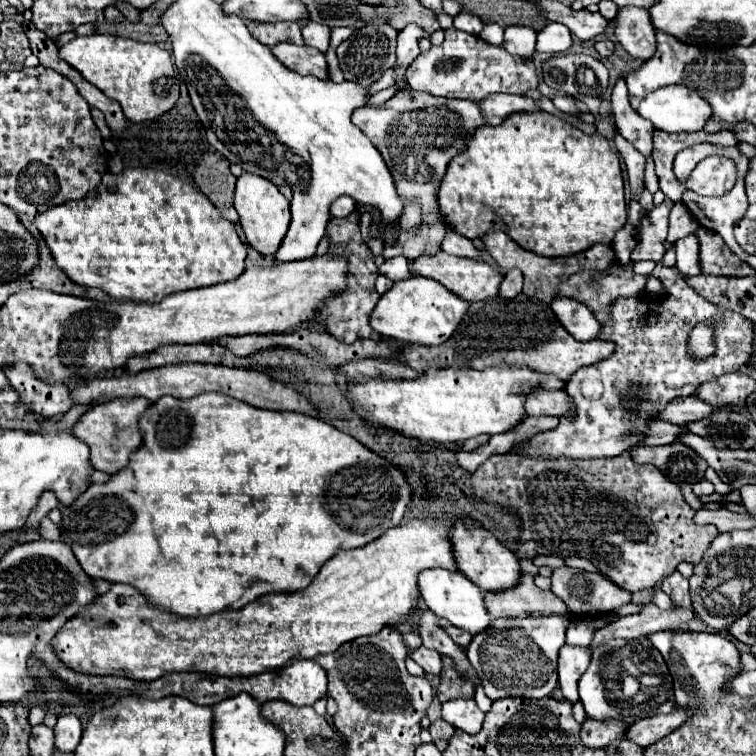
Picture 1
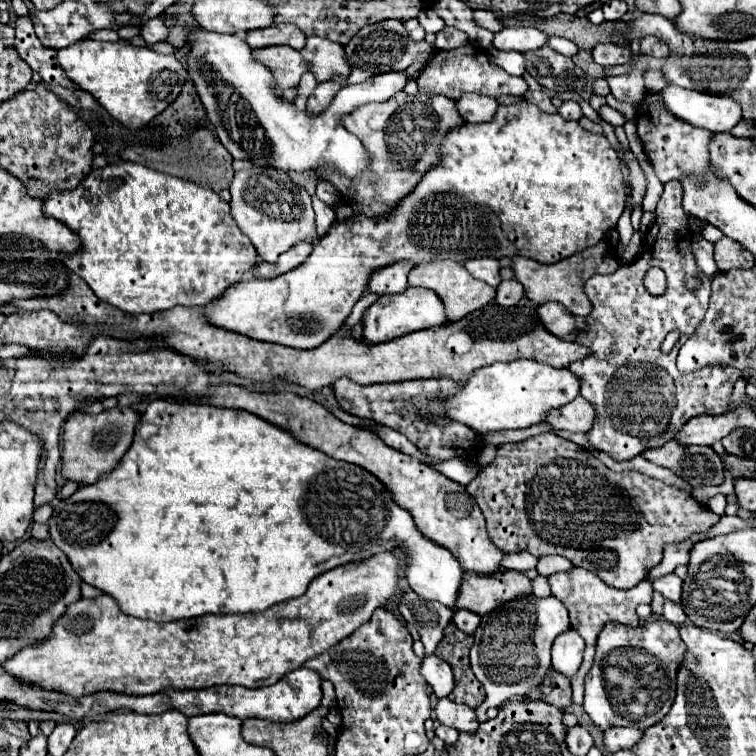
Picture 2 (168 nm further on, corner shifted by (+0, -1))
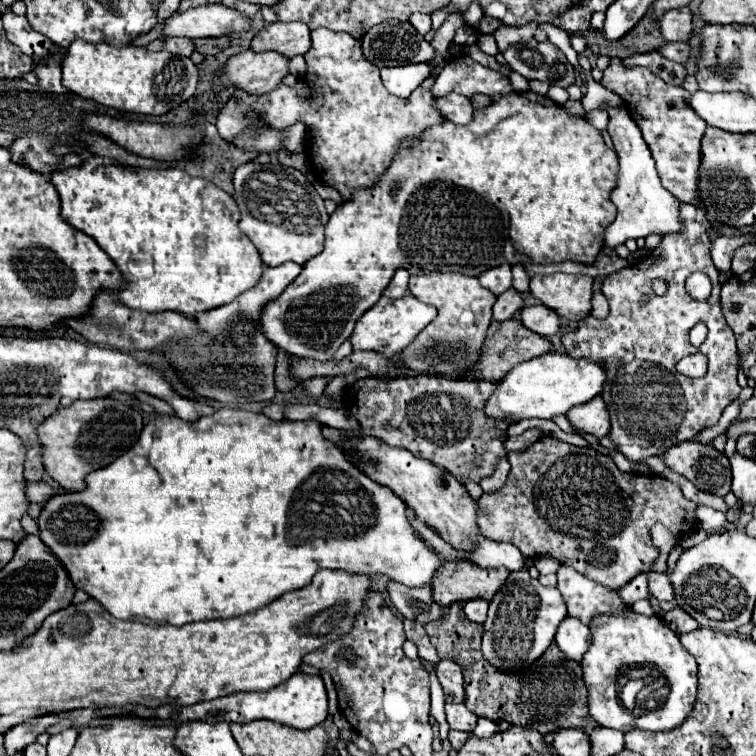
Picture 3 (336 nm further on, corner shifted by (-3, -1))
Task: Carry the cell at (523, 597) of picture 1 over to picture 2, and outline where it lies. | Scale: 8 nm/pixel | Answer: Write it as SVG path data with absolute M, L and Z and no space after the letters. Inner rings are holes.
M501 570L493 576L477 576L473 572L465 572L457 596L457 608L467 608L483 616L503 602L527 594L531 594L531 580L521 572Z

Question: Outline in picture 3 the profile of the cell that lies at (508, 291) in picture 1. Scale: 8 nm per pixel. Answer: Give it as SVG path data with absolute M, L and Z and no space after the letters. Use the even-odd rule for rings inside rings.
M510 288L502 292L494 304L494 318L496 320L508 320L522 308L522 294L516 292L516 288Z

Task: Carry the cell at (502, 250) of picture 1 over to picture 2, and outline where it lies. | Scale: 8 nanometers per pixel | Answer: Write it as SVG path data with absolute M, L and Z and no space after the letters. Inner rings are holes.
M601 240L593 248L587 248L579 254L575 254L575 256L569 256L569 258L557 262L557 264L547 264L547 266L539 264L539 262L533 262L529 258L523 258L523 256L513 256L513 270L515 270L515 278L525 288L525 296L531 302L535 302L537 306L545 304L545 302L559 302L569 312L573 312L575 316L589 316L591 304L589 304L589 300L583 292L583 286L595 274L613 274L619 268L615 256L617 256L615 246Z

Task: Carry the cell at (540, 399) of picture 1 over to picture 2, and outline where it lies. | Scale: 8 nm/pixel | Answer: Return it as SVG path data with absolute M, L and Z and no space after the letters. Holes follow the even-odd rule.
M577 396L573 402L553 410L547 416L547 422L557 430L569 430L569 432L589 432L595 420L595 408L583 398Z

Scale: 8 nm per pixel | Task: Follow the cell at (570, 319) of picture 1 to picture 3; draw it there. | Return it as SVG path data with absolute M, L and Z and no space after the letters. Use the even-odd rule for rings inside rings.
M542 304L522 308L520 320L530 330L534 330L540 336L546 336L546 338L560 332L560 316L556 316L556 312L552 312L552 308L546 308Z

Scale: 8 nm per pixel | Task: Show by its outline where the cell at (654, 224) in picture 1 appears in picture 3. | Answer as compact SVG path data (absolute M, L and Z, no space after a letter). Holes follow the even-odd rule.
M680 202L680 220L684 224L684 232L664 236L662 242L646 256L604 280L602 292L610 302L610 312L606 318L596 318L590 314L588 318L582 318L578 322L576 332L566 332L562 336L566 354L574 358L588 358L592 362L600 362L600 366L606 370L606 384L600 396L604 398L606 408L610 410L608 438L612 440L616 450L632 462L642 462L650 456L662 456L670 446L696 438L704 428L714 426L720 420L724 408L740 394L740 386L736 382L738 348L734 342L734 334L728 328L720 310L720 274L710 258L710 222L706 220L702 206L684 202ZM692 272L704 272L710 276L714 290L708 302L692 300L684 290L684 282ZM654 278L662 278L668 282L668 292L664 298L654 296L650 288L650 280ZM698 320L704 320L708 326L708 338L700 344L700 348L692 346L688 340L688 332ZM696 352L708 358L708 372L702 378L688 378L676 370L676 362Z

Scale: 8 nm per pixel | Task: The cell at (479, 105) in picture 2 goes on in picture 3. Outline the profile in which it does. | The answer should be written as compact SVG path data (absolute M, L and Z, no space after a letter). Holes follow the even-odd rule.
M456 92L436 98L434 106L440 108L440 112L444 112L446 120L450 120L454 124L470 124L474 118L474 106L472 106L470 98L460 96Z

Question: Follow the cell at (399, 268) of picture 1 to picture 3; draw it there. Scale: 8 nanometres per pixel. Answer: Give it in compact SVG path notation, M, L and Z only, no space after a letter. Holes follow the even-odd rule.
M406 268L396 270L394 278L390 280L390 284L384 290L384 296L388 296L388 298L402 298L402 296L406 296L408 294L408 278L410 278L410 272Z

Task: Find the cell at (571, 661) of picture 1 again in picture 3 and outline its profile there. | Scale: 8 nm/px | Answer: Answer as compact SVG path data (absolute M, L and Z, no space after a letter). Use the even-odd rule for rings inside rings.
M564 618L556 632L556 646L570 660L580 662L584 652L590 648L590 628L576 618Z

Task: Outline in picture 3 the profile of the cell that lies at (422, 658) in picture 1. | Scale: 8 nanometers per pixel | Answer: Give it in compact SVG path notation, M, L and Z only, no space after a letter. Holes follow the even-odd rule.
M440 660L436 664L438 680L444 688L446 702L464 702L464 686L462 686L462 670L452 660Z

